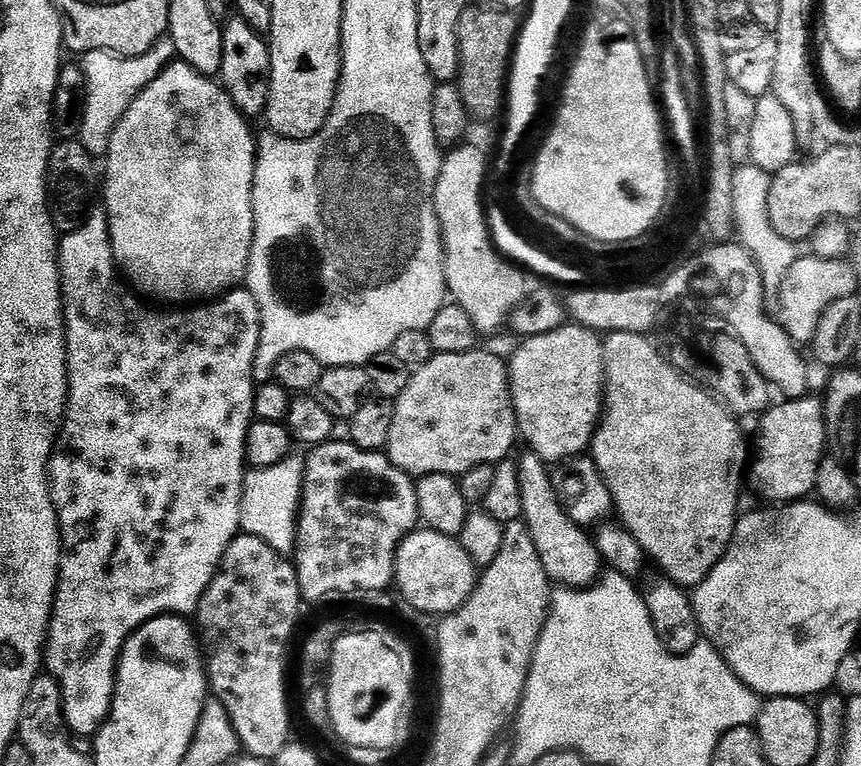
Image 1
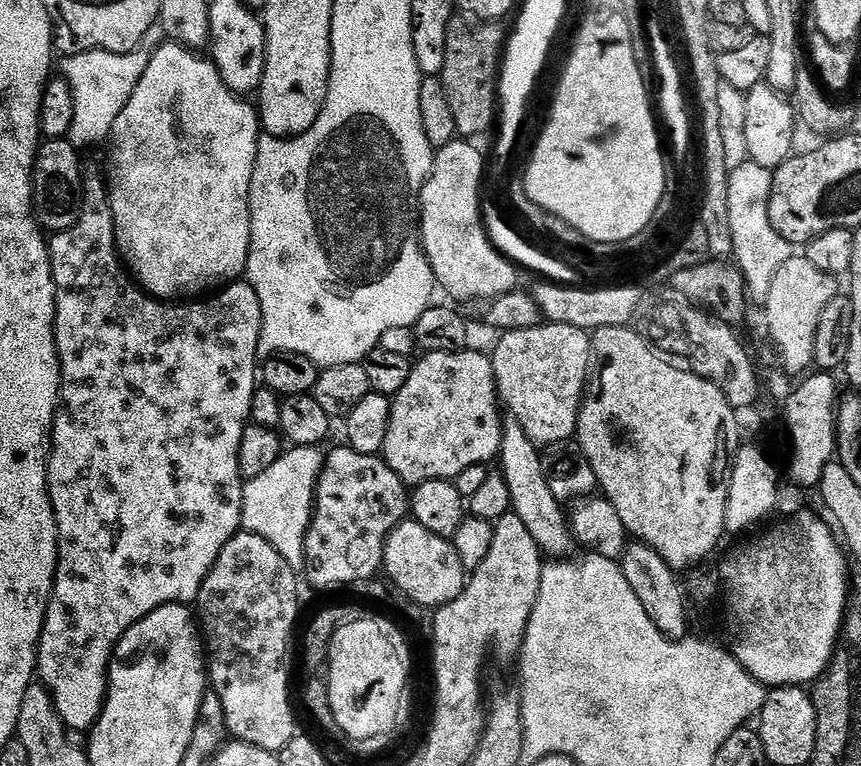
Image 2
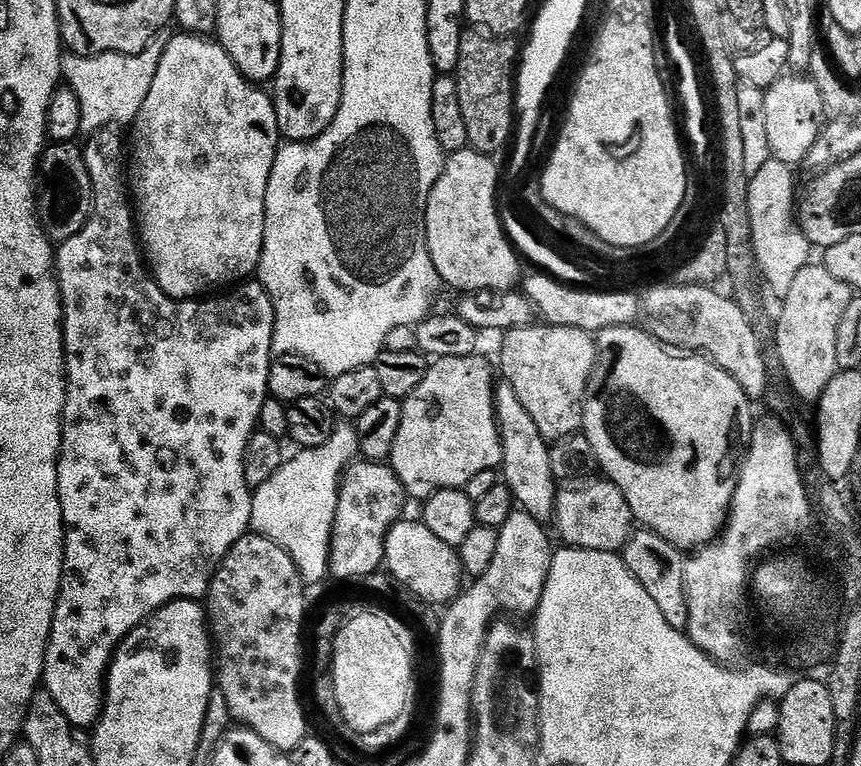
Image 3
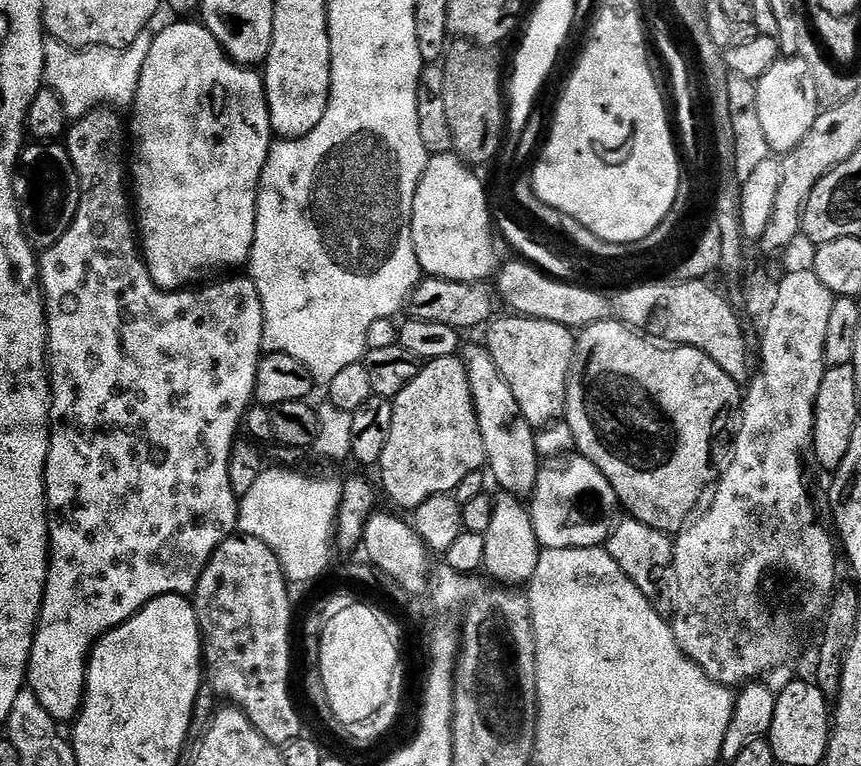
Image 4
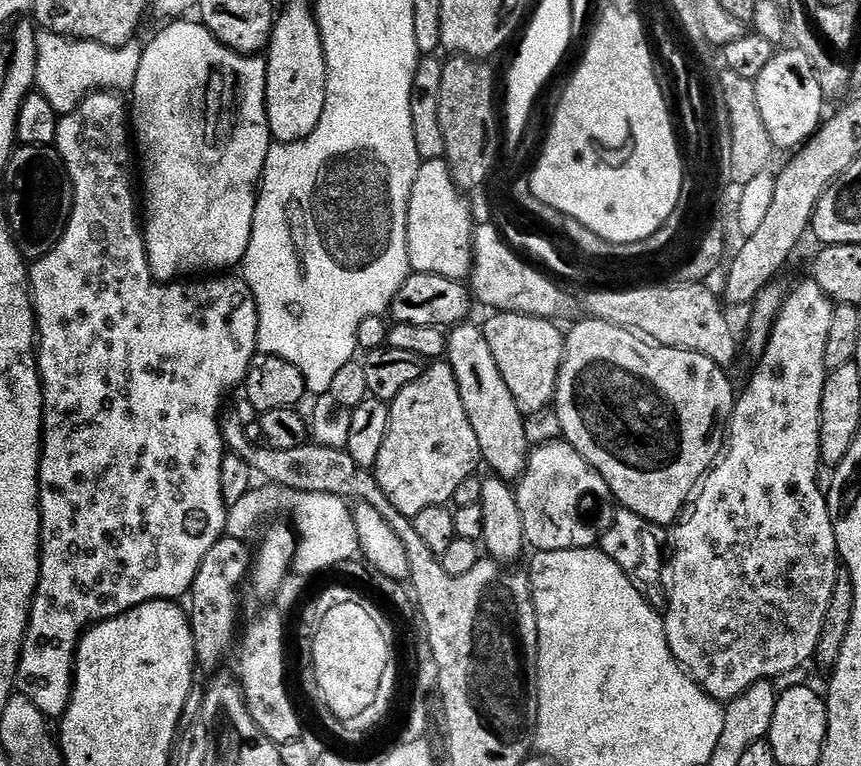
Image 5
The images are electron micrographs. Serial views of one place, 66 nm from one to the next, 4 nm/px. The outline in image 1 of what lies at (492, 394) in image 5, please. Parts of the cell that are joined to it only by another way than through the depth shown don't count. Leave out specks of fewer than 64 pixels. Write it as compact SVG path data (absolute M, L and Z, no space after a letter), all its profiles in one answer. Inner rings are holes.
M528 450L525 453L525 456L519 457L518 460L524 511L522 520L528 525L530 534L534 538L534 546L538 550L549 581L570 586L589 583L597 577L596 564L601 563L596 541L589 533L588 536L584 533L587 531L581 525L570 519L564 507L558 502L558 494L554 494L549 465L535 452Z

